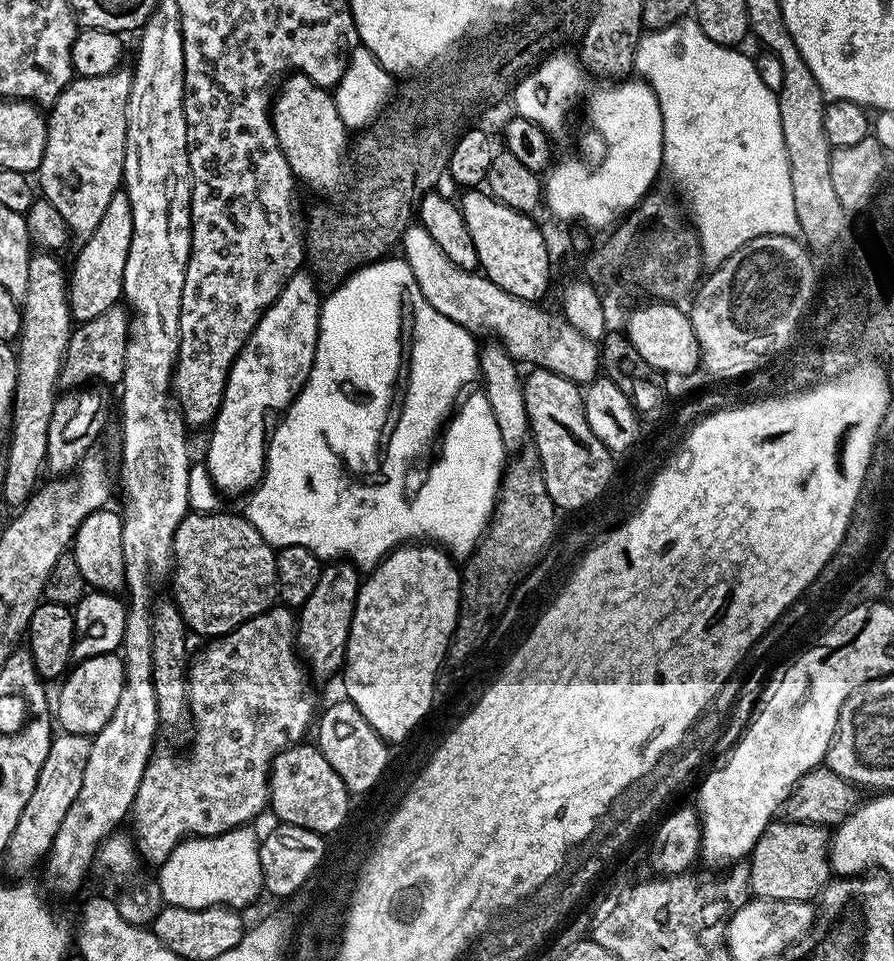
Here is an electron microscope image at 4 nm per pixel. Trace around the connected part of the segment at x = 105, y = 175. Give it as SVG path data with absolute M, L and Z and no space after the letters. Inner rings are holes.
M128 66L115 68L110 74L101 76L76 76L72 83L62 90L59 98L50 105L50 111L47 113L46 150L42 154L42 162L38 169L38 188L43 199L49 200L54 210L62 214L68 227L68 235L73 241L76 240L77 245L86 243L90 234L94 234L98 222L102 222L102 213L110 203L110 198L114 198L114 194L121 191L128 125L126 110L130 102L131 85L132 68Z

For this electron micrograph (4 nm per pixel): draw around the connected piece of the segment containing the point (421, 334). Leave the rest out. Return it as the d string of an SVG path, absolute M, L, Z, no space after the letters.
M385 258L376 261L375 264L366 264L363 268L357 268L348 279L343 280L341 284L335 285L331 289L332 296L325 295L320 305L320 333L318 334L318 342L316 343L316 353L314 354L314 366L308 375L308 381L304 383L303 388L296 394L296 399L283 409L280 421L276 424L276 429L271 429L270 435L266 440L266 455L264 458L264 477L260 479L260 483L247 493L248 512L246 511L246 519L253 524L258 530L258 534L262 534L262 538L271 544L273 549L279 550L286 546L306 546L306 550L310 550L319 558L321 562L331 562L334 560L347 560L356 565L360 570L371 570L392 551L393 548L399 548L407 545L409 542L428 541L437 546L442 546L444 551L453 558L467 558L472 555L479 544L481 536L488 528L488 523L492 520L492 511L496 508L496 494L500 486L500 477L503 473L506 463L506 449L502 442L502 434L498 430L498 422L494 422L494 414L490 410L490 402L486 402L486 394L482 387L480 379L480 353L478 351L477 337L468 329L458 326L458 322L450 322L450 318L446 318L446 314L438 314L438 310L434 310L434 306L430 306L430 302L426 302L426 298L422 294L422 290L418 286L418 282L414 278L414 270L410 270L410 266L403 258Z

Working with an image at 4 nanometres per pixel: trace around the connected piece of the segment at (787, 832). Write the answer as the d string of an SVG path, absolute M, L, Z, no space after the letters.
M789 820L771 822L752 848L752 855L748 858L748 863L750 863L748 885L751 893L757 899L764 900L811 901L815 899L828 883L832 874L831 859L828 857L829 842L829 833L821 825L794 823Z

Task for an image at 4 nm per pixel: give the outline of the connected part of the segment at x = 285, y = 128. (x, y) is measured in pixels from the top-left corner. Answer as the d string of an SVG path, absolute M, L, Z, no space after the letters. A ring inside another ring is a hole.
M292 74L279 85L270 111L278 146L282 154L286 154L286 162L290 162L290 170L297 181L316 192L338 191L350 152L350 129L339 117L333 93L319 88L310 78Z

